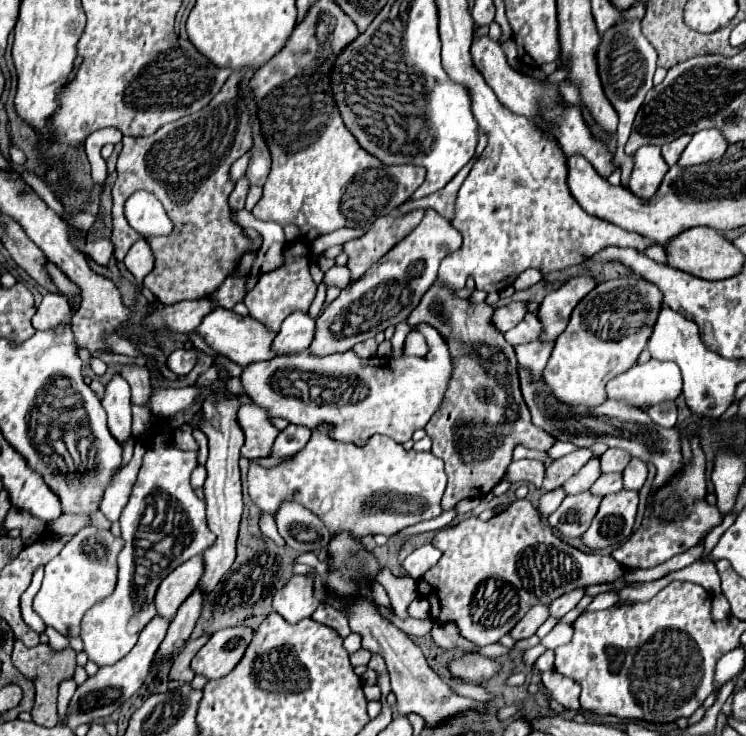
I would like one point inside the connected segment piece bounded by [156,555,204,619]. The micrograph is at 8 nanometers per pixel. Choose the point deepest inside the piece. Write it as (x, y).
(176, 587)

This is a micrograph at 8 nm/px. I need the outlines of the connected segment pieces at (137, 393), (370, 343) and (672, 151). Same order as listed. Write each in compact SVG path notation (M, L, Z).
M126 365L122 369L122 377L128 381L132 389L132 403L134 405L148 405L148 395L152 395L152 385L150 385L150 375L146 367L136 367L136 365Z
M374 339L362 341L362 343L358 343L358 345L354 347L356 355L360 355L360 357L374 357L374 355L376 355L376 349L378 349L378 343L376 343Z
M682 135L682 137L678 137L678 139L674 139L672 143L666 143L664 147L662 147L662 157L664 157L664 161L672 167L672 165L676 165L676 161L680 159L680 155L682 155L682 151L686 149L686 145L690 143L690 139L692 139L692 135Z

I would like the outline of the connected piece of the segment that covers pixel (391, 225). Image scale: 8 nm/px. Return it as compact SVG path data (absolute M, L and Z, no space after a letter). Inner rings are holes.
M424 209L406 213L406 215L384 215L378 217L372 229L354 241L344 245L344 253L348 253L348 267L352 271L352 279L360 279L386 251L390 251L400 239L404 239L424 217Z

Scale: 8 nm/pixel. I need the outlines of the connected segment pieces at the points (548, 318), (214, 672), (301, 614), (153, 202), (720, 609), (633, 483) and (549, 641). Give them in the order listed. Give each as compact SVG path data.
M578 275L564 283L560 289L546 295L544 303L540 305L538 317L544 323L542 341L554 341L564 327L568 325L568 319L574 311L574 307L596 287L596 277L590 275Z
M228 627L216 631L210 641L192 659L192 669L208 679L220 679L228 675L236 663L240 663L248 643L254 639L252 627Z
M294 575L284 589L274 595L274 611L280 613L288 623L300 623L300 619L312 617L320 601L314 597L312 579Z
M136 191L124 205L126 221L140 235L168 235L172 231L172 221L158 203L158 199L148 191Z
M714 595L711 615L714 620L722 620L730 614L730 605L724 595Z
M634 459L628 463L628 467L624 469L624 489L634 489L634 491L640 491L644 481L646 481L646 475L648 475L648 467L642 459Z
M558 623L546 637L541 639L541 644L547 649L556 649L569 643L573 636L573 625L570 623Z

